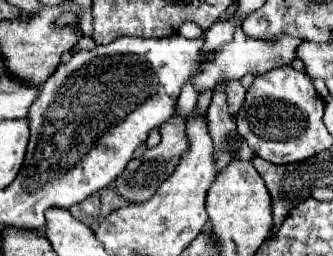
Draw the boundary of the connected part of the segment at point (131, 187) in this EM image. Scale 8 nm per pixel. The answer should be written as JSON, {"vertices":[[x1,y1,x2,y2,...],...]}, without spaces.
{"vertices":[[205,91,205,93,199,97,197,109,195,109,193,113,189,113,187,117,173,117,173,119,169,119,167,123,163,123,161,129,159,129,159,131,161,131,161,143,159,143,157,147,153,147,153,149,147,149,141,159,133,159,133,161,127,165,127,169,121,173,121,177,113,183,115,189,119,191,119,195,121,195,127,203,147,201,147,199,161,187,161,183,175,171,175,167,177,167,179,161,181,161,181,155,189,149,185,125,187,125,187,121,189,121,191,117,195,117,195,115,205,117,205,113,207,113,207,109,209,109,209,103,211,103,211,97,213,97,211,91]]}

